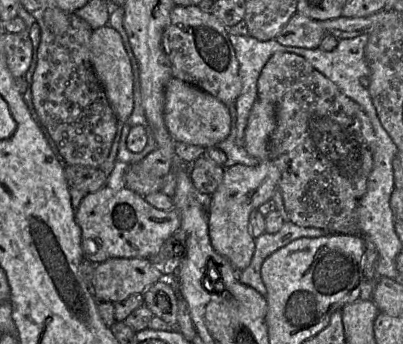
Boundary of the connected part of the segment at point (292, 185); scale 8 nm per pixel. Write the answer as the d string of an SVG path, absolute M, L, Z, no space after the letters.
M275 53L267 61L258 79L257 95L260 99L267 99L275 108L276 126L270 135L267 151L268 159L281 173L278 189L289 220L300 227L319 228L331 234L361 236L365 245L363 276L368 282L373 282L378 251L373 241L361 234L356 223L356 207L366 192L373 167L373 128L369 118L333 82L303 57L293 53Z

